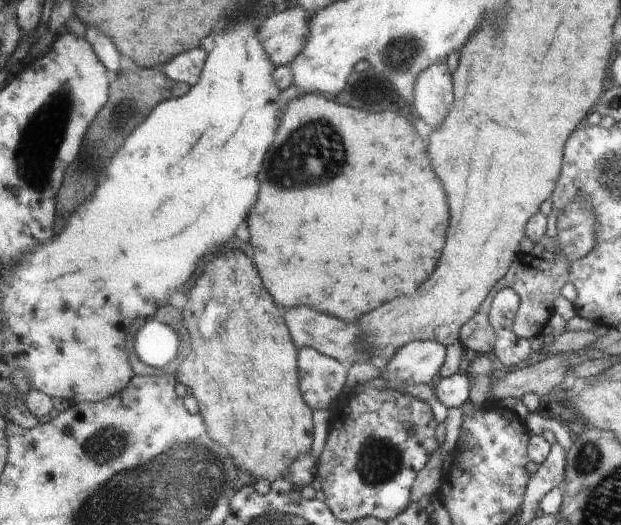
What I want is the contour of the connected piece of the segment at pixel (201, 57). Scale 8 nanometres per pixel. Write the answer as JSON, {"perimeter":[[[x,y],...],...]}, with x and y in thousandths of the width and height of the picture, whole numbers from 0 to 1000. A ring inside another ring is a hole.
{"perimeter":[[[319,91],[306,99],[293,99],[283,114],[259,124],[259,135],[282,158],[314,164],[325,147],[327,128],[332,126],[333,103]]]}

